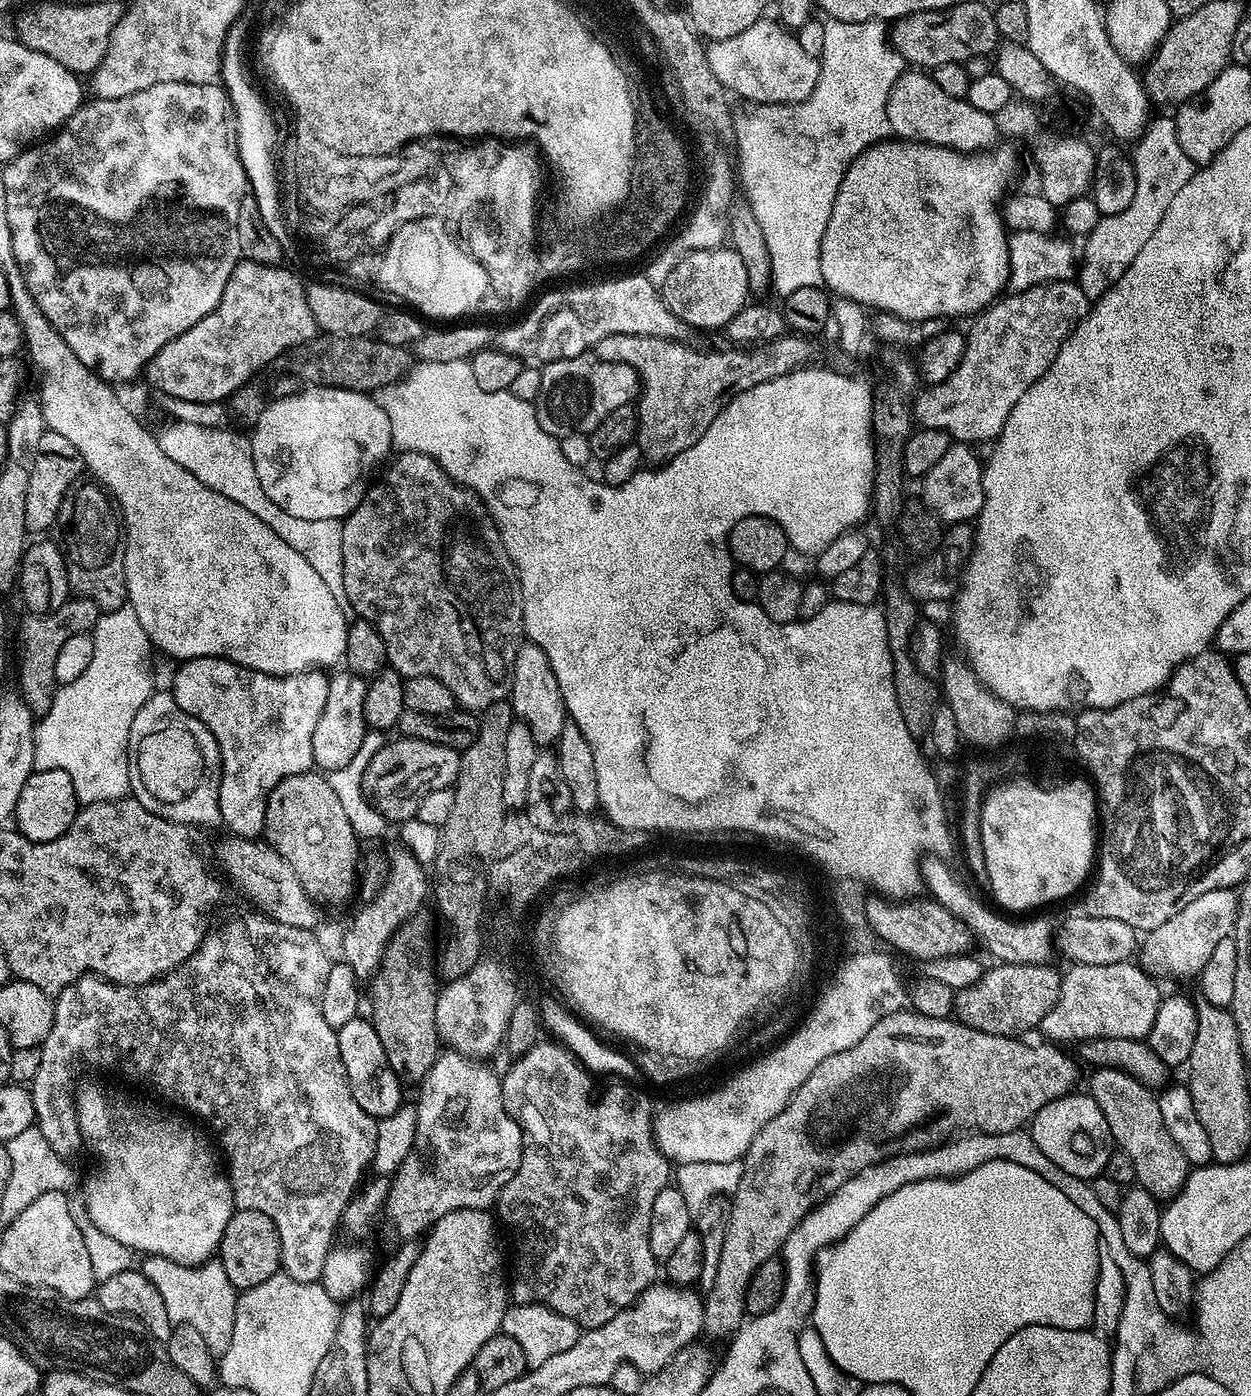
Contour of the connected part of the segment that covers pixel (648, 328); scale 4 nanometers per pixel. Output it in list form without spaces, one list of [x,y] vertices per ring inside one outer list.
[[[620,274],[617,275],[615,278],[604,278],[601,279],[599,282],[592,282],[596,284],[584,284],[581,288],[560,288],[557,292],[544,292],[543,295],[539,297],[543,304],[566,304],[566,324],[556,324],[556,322],[552,322],[552,324],[546,324],[546,328],[544,328],[544,332],[540,330],[538,334],[534,334],[532,336],[532,330],[530,330],[530,324],[528,324],[528,328],[526,328],[526,322],[523,318],[517,319],[515,324],[509,326],[509,328],[504,328],[501,332],[498,332],[498,347],[502,349],[506,354],[514,354],[517,356],[519,352],[526,352],[526,342],[530,340],[530,348],[532,348],[532,340],[536,342],[536,346],[532,348],[532,352],[534,354],[538,354],[539,356],[544,356],[544,365],[548,364],[548,356],[552,356],[555,360],[560,360],[560,352],[568,352],[568,360],[575,361],[577,358],[583,357],[580,356],[583,354],[584,351],[595,349],[595,346],[598,342],[602,342],[602,338],[606,338],[609,334],[642,334],[643,336],[660,336],[664,340],[675,340],[679,341],[681,339],[680,336],[683,332],[686,332],[686,325],[683,321],[679,320],[678,317],[674,315],[666,306],[666,302],[663,301],[661,293],[658,291],[657,285],[651,284],[650,281],[647,280],[644,276],[628,276],[632,274]]]

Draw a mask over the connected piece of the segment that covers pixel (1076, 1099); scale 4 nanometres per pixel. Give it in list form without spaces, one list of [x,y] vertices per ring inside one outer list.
[[[1074,1092],[1054,1103],[1048,1103],[1032,1119],[1028,1132],[1043,1156],[1057,1169],[1076,1180],[1093,1181],[1104,1171],[1112,1155],[1108,1124],[1101,1118],[1090,1094]]]

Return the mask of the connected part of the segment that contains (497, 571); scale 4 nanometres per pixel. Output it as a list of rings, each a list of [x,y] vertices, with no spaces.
[[[400,452],[397,457],[392,465],[389,463],[383,469],[384,477],[373,488],[371,485],[365,491],[356,509],[343,519],[341,550],[346,604],[348,608],[350,606],[356,611],[355,615],[359,619],[370,620],[375,624],[386,646],[386,660],[391,668],[405,678],[410,676],[436,678],[442,686],[446,686],[446,690],[450,690],[450,694],[461,709],[480,714],[491,704],[501,703],[510,692],[514,658],[525,639],[524,599],[520,593],[520,579],[515,566],[512,565],[510,554],[506,554],[506,546],[502,546],[500,531],[485,511],[484,501],[472,489],[455,484],[442,470],[442,466],[438,466],[438,462],[426,454]]]

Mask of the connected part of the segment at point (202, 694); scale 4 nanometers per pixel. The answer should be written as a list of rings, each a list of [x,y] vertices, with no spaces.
[[[217,656],[194,658],[179,665],[170,691],[174,702],[186,714],[202,721],[214,734],[220,751],[220,822],[229,828],[233,837],[257,839],[264,830],[264,815],[268,796],[282,782],[294,774],[302,774],[313,767],[312,743],[314,726],[326,706],[328,676],[323,671],[299,672],[293,676],[267,676],[238,666]]]

